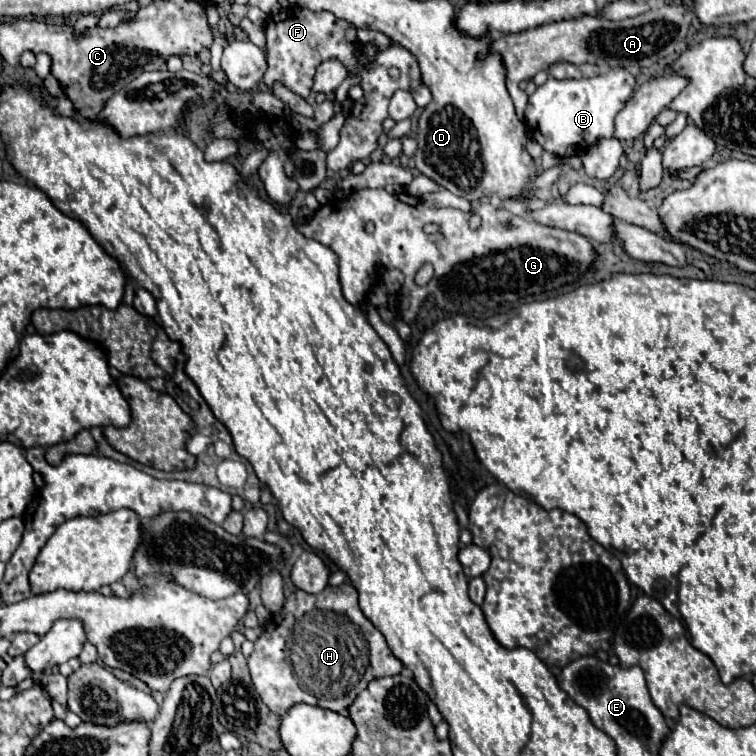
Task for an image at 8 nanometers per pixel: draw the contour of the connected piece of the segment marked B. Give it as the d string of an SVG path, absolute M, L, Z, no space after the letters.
M611 68L599 76L581 80L549 78L533 96L529 96L525 112L529 136L559 158L581 154L581 150L601 138L613 138L615 116L633 94L635 82L635 76L627 68Z

